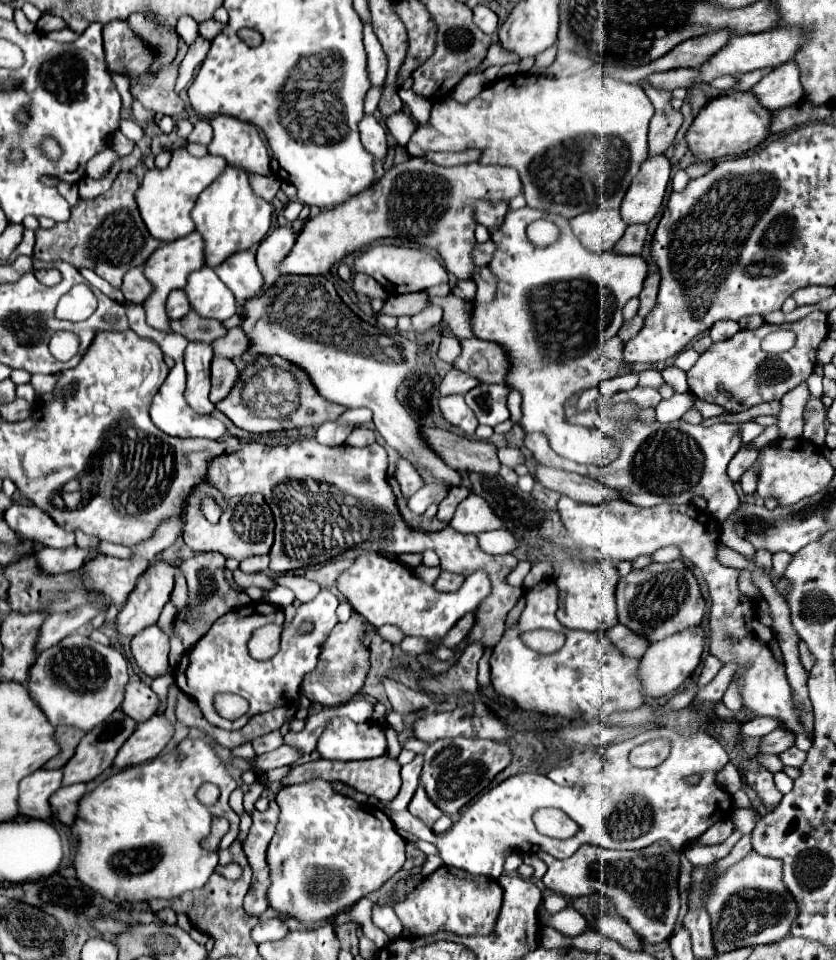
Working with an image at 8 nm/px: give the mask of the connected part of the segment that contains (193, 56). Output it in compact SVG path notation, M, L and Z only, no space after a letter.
M197 36L197 40L189 46L189 52L187 52L187 56L181 62L181 74L177 78L177 90L179 92L191 82L195 68L205 60L205 56L209 52L209 44L211 44L209 40L205 40L203 36Z

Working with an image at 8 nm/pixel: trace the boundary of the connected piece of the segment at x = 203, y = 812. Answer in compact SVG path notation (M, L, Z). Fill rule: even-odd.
M185 738L169 754L109 776L79 802L77 820L71 828L77 838L77 856L73 862L77 878L115 904L151 898L169 900L203 888L217 866L217 852L201 848L213 816L229 822L229 832L223 836L221 848L229 848L239 832L239 816L227 802L229 792L235 788L235 778L201 738ZM179 754L185 754L185 758L179 760ZM205 782L213 782L221 790L213 806L201 804L195 796Z

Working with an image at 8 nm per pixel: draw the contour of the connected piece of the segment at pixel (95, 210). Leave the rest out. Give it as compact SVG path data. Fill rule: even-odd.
M119 174L109 192L101 194L91 202L79 200L75 210L71 210L69 222L59 222L51 230L39 228L35 232L35 256L45 262L65 260L75 268L91 268L111 286L119 288L125 272L143 264L161 244L149 234L143 218L139 216L135 202L137 188L139 184L135 174Z

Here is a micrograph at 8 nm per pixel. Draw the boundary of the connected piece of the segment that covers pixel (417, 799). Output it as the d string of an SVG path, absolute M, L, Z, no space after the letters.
M421 784L417 786L417 790L415 790L415 794L413 794L413 798L411 798L407 810L409 810L411 814L415 814L417 818L421 818L427 826L431 826L437 818L443 816L443 812L429 800L429 796L425 794L425 790L423 790Z

